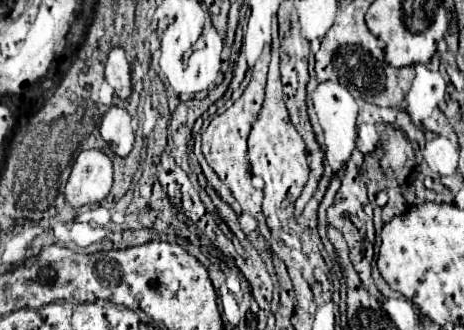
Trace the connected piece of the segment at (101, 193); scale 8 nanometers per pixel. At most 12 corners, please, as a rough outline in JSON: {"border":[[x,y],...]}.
{"border":[[95,149],[73,163],[65,197],[73,207],[109,195],[113,169]]}

